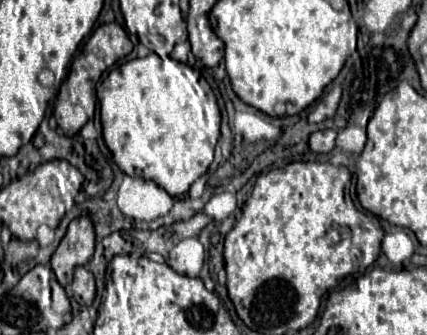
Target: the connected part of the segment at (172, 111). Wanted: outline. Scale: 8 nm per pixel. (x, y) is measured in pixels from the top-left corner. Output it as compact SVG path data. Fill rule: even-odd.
M150 51L144 59L126 61L110 71L97 88L104 141L114 163L130 177L146 177L162 185L172 197L188 193L190 185L200 179L214 160L214 147L220 137L220 109L216 97L203 74L171 57L160 59Z

